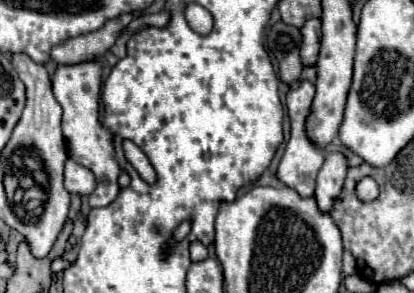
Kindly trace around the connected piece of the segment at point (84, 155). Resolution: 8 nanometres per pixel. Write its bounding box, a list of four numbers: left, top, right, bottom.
[53,59,121,207]

